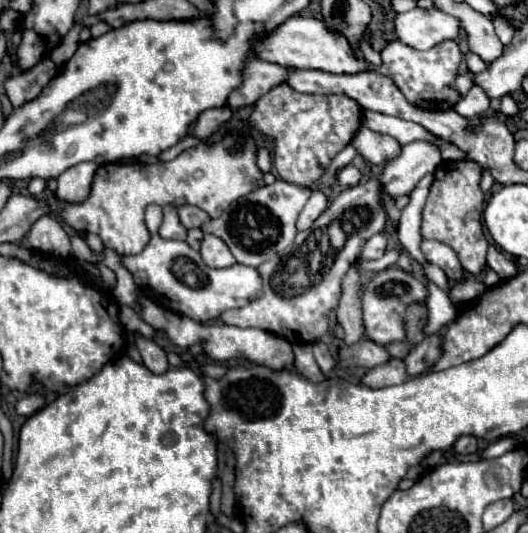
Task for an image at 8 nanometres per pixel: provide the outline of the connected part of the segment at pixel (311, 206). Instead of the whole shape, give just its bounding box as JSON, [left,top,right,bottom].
[297,190,329,230]

